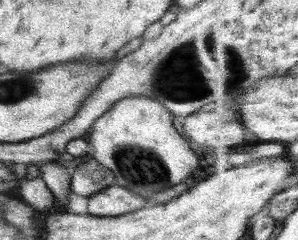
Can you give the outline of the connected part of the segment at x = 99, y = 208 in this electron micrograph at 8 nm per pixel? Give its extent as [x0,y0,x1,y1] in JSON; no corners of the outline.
[87,184,150,217]

